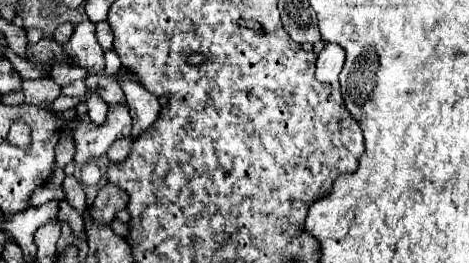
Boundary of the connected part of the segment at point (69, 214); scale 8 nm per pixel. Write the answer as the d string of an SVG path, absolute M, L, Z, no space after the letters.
M60 201L58 219L60 221L66 221L72 227L72 233L76 235L76 239L82 239L84 237L84 221L82 221L80 213L74 207L70 207L66 201Z

